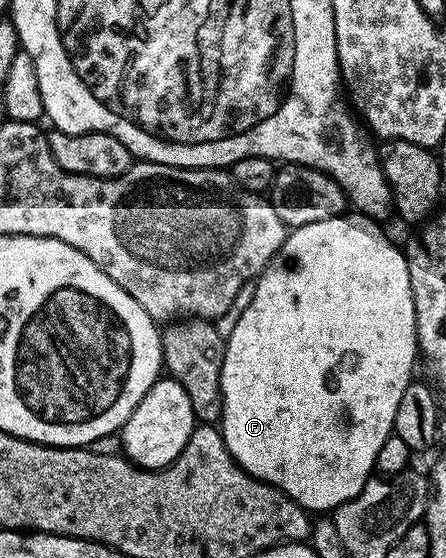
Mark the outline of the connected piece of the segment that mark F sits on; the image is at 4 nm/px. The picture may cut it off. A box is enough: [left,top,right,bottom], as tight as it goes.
[218,215,418,511]

